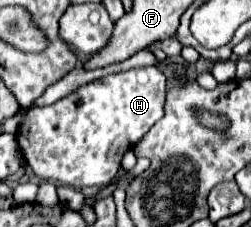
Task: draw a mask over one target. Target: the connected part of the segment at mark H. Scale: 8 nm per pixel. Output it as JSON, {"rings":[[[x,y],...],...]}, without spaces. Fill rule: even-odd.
{"rings":[[[137,67],[91,81],[49,107],[31,109],[17,131],[19,149],[37,177],[71,187],[107,185],[123,155],[163,117],[165,83],[153,83],[153,67]]]}

